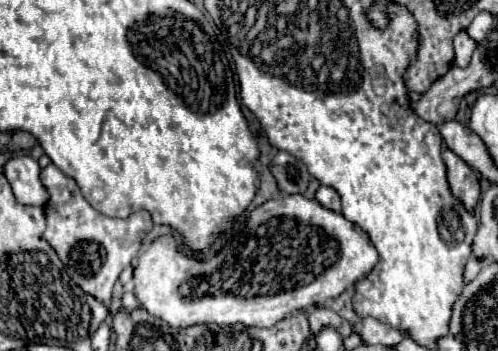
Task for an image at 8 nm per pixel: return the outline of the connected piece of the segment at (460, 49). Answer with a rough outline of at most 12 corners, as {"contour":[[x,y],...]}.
{"contour":[[467,31],[457,33],[455,65],[467,67],[477,43]]}

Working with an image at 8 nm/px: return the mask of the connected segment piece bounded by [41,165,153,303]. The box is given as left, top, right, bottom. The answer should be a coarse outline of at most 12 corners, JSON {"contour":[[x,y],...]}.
{"contour":[[55,165],[45,239],[73,283],[109,303],[153,227],[95,211]]}

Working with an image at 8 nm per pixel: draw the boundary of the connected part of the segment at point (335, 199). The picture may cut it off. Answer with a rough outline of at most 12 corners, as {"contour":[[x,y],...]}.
{"contour":[[321,185],[315,193],[325,209],[341,211],[337,191]]}

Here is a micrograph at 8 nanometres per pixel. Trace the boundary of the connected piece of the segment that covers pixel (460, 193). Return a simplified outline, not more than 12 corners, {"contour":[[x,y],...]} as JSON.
{"contour":[[443,151],[453,197],[469,211],[481,197],[475,171],[453,151]]}

